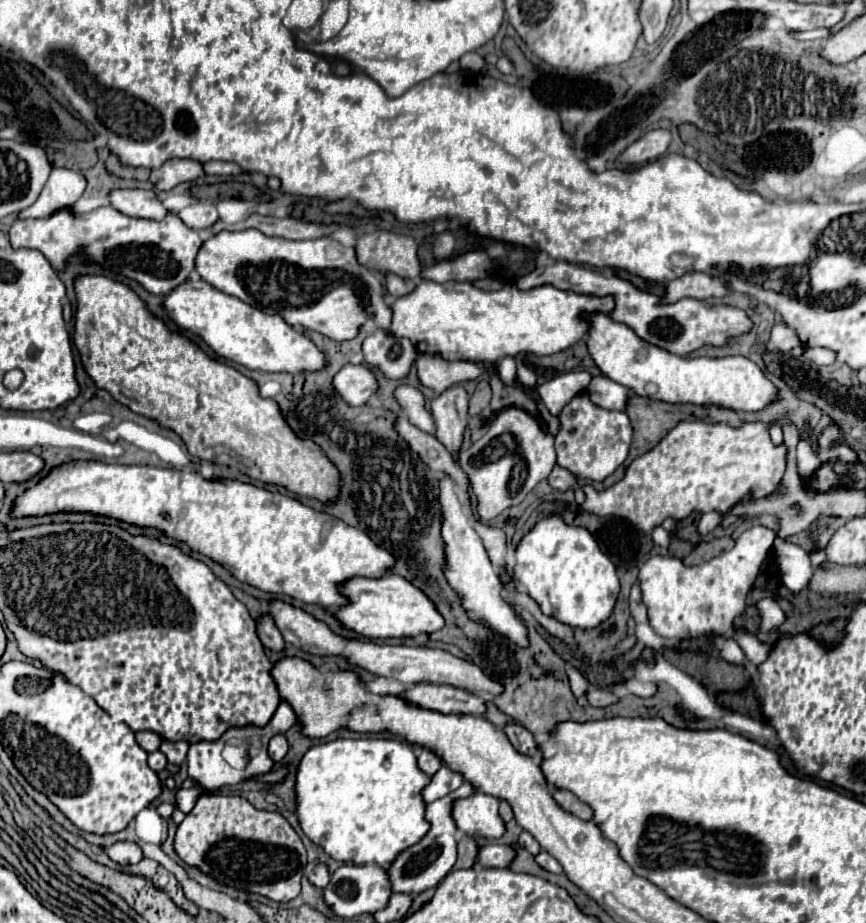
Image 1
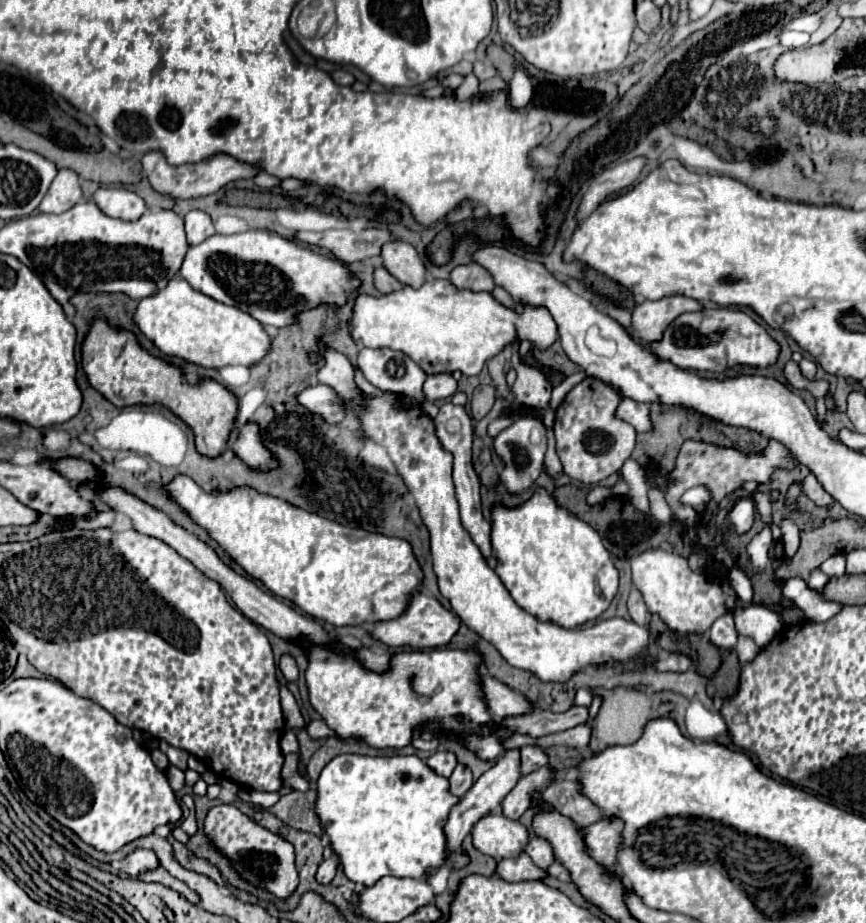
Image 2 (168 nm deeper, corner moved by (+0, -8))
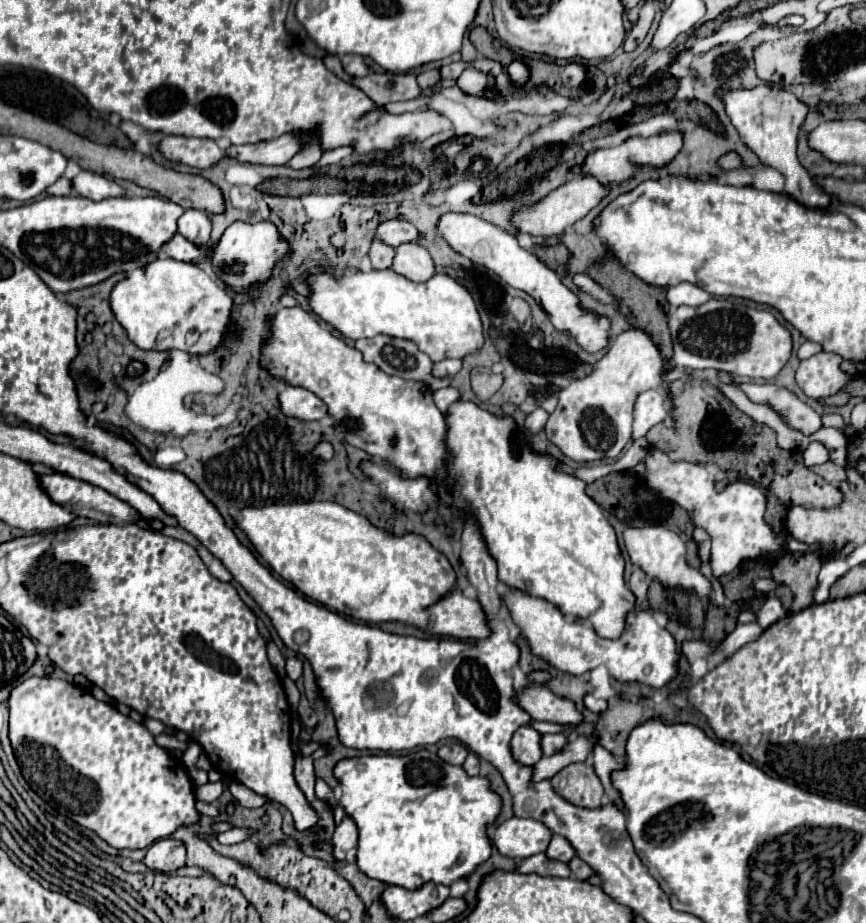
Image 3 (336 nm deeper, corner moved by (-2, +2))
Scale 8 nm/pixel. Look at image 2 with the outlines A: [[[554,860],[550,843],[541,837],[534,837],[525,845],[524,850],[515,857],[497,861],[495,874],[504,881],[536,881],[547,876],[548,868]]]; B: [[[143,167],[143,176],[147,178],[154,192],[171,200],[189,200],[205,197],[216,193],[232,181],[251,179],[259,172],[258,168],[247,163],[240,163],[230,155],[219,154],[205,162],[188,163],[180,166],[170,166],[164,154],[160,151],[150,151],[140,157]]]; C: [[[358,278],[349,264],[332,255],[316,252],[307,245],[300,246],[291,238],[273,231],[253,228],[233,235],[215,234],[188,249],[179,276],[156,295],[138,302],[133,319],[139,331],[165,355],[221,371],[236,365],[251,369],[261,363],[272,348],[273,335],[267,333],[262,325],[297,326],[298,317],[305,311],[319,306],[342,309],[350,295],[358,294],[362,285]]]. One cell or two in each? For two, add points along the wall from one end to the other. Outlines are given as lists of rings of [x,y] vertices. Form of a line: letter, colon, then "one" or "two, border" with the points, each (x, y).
A: two, border (524, 849), (535, 864), (545, 869)
B: one
C: two, border (179, 276), (193, 288), (221, 302), (240, 306), (261, 325)

